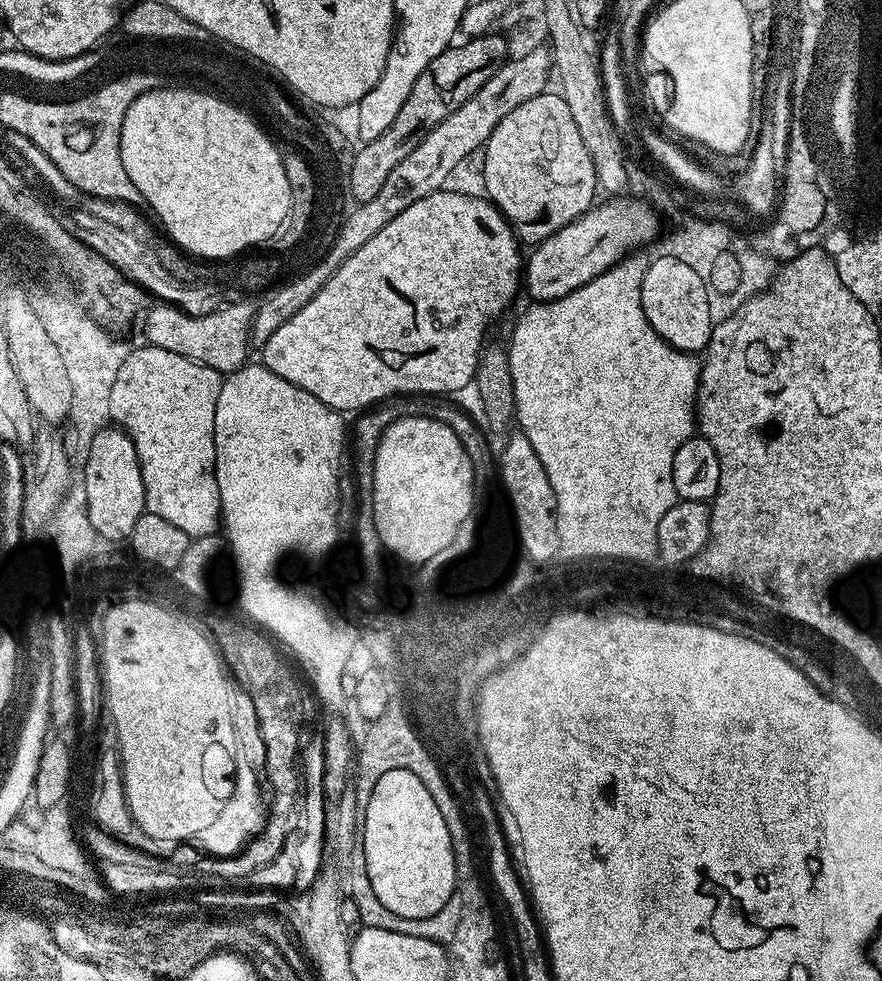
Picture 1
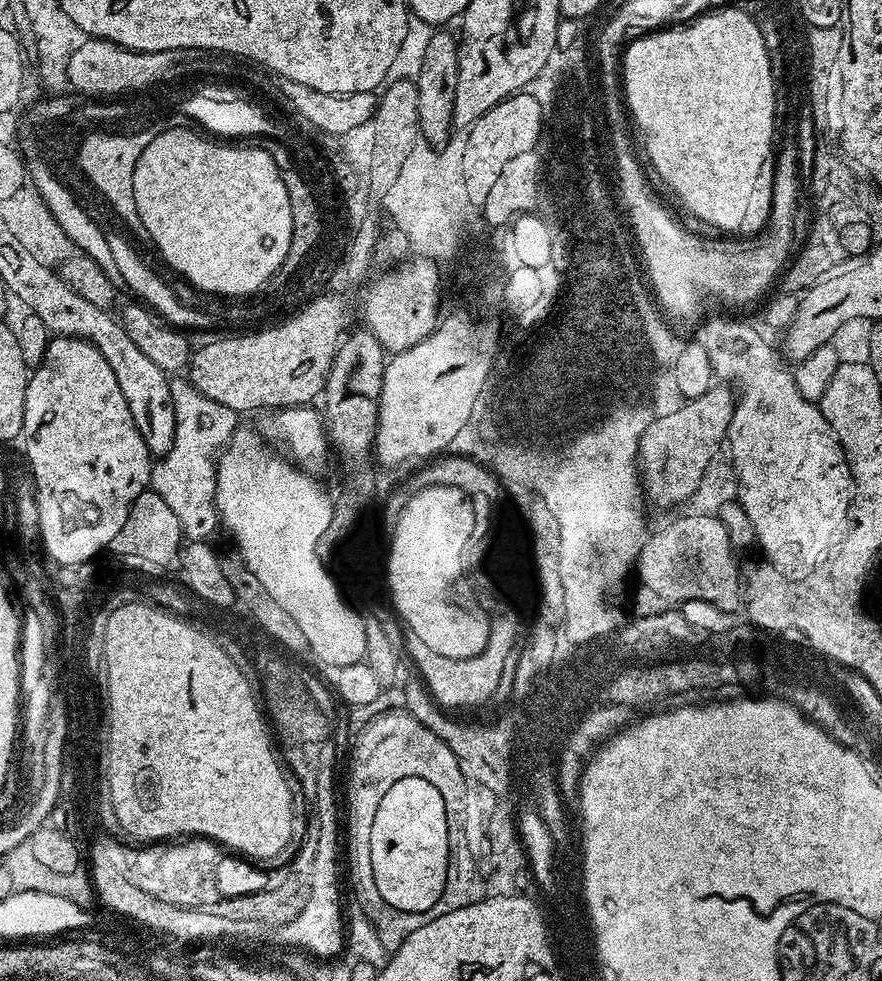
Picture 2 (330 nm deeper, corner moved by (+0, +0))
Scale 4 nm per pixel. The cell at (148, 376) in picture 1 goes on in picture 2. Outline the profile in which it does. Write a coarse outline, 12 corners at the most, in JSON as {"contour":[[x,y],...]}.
{"contour":[[185,377],[169,384],[174,442],[150,488],[189,541],[221,523],[216,465],[238,414]]}

